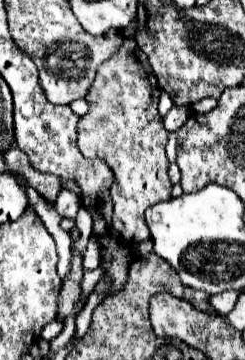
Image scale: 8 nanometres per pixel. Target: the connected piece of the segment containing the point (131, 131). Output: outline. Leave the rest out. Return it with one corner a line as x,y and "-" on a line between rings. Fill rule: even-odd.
124,39
122,47
114,57
104,61
98,67
98,75
86,95
90,111
78,121
78,147
82,155
88,159
104,159
114,171
114,183
110,187
110,197
114,201
114,229
120,233
128,247
136,247
142,241
150,239
150,231
144,219
144,211
160,201
168,201
172,197
172,181
168,179
168,159
166,159
166,135
168,131
162,125
162,117
158,115
158,97
160,87
150,69
148,57
138,49
134,39

